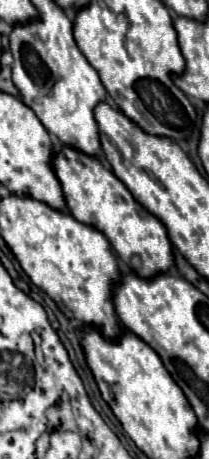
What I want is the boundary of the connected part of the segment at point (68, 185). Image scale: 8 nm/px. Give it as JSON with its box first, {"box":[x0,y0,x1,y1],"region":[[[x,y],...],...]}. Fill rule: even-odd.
{"box":[53,144,173,278],"region":[[[63,144],[53,156],[53,170],[71,216],[101,230],[123,262],[131,262],[131,258],[137,256],[141,260],[141,266],[137,268],[139,276],[149,278],[159,272],[167,272],[173,266],[173,246],[163,224],[131,196],[127,186],[109,168],[105,168],[97,156],[89,156]]]}

